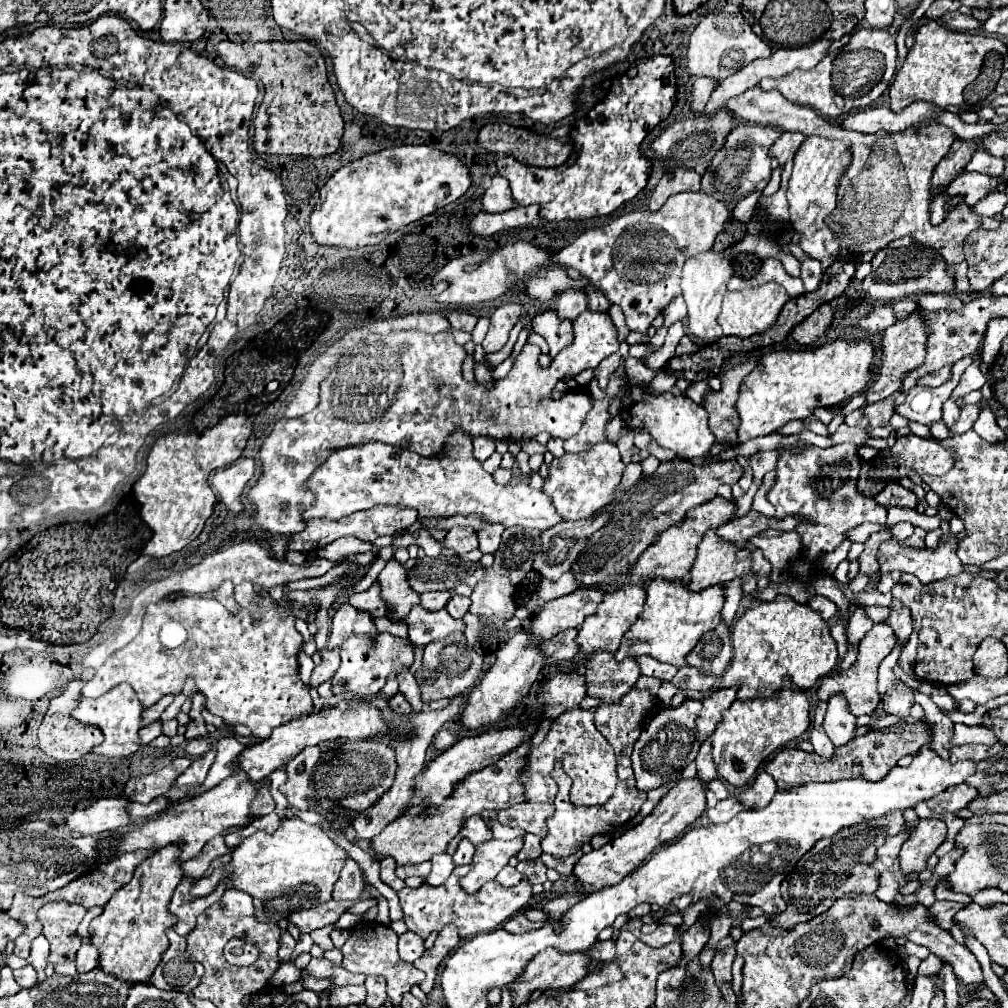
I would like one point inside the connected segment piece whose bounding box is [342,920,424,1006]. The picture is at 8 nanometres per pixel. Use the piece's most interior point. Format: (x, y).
(371, 949)

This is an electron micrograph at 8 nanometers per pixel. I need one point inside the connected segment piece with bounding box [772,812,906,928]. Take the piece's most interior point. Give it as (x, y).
(841, 865)

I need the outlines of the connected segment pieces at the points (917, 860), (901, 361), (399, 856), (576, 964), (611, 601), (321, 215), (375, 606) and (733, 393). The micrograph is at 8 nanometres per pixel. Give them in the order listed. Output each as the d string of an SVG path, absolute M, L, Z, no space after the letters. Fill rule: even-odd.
M922 818L912 830L910 840L902 844L900 850L900 866L904 874L922 872L926 868L928 856L944 842L946 824L940 818Z
M918 310L912 312L906 320L898 320L894 326L890 326L890 328L884 330L884 338L882 338L882 362L880 362L876 380L868 386L868 392L866 392L868 404L884 400L890 394L894 394L900 388L904 376L910 370L914 370L920 364L924 364L926 340L928 340L928 326L924 324L924 316L920 316Z
M524 742L512 752L508 752L504 758L500 758L496 764L470 772L464 780L460 780L460 784L456 784L454 792L444 800L444 804L408 808L404 814L392 820L378 836L374 836L374 850L380 854L380 858L394 856L396 864L420 864L424 860L430 860L434 854L446 852L448 842L460 832L462 824L470 816L484 810L504 810L518 802L524 802L524 788L518 780L518 774L526 766L528 748L530 742Z
M546 948L540 956L534 956L522 974L522 980L514 986L514 1006L526 1004L534 990L572 988L572 984L588 974L586 970L592 964L590 950L592 948L588 948L588 952L564 954L556 952L556 948Z
M646 582L644 584L624 584L620 588L616 588L616 592L608 592L604 596L604 600L598 606L598 612L594 616L588 616L576 636L576 642L580 644L580 654L576 654L574 664L580 668L584 664L584 658L596 650L608 650L608 652L616 652L624 632L636 622L638 614L642 612L642 604L644 604L644 596L646 596Z
M392 146L336 170L320 190L310 232L320 246L364 248L382 242L402 226L432 214L468 190L468 168L432 146Z
M374 582L374 584L372 584L368 590L364 590L364 592L352 594L352 596L348 598L348 602L350 602L354 608L368 610L372 616L384 616L384 614L386 614L386 600L382 600L380 582Z
M758 356L750 362L742 362L730 370L724 370L720 374L722 388L718 392L710 390L704 396L702 406L706 408L706 412L710 416L710 430L716 436L716 442L724 444L726 448L738 448L736 436L738 436L740 416L736 412L736 400L740 394L740 384L754 368L760 366L760 360L762 360L762 356Z

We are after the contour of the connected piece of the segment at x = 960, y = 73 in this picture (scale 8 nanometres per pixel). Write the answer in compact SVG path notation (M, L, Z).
M928 22L918 28L916 42L912 50L908 52L906 62L896 72L894 84L890 86L890 108L902 110L910 102L916 100L930 100L932 104L940 108L948 106L960 106L966 110L964 90L982 72L984 60L994 48L1004 48L1004 44L998 38L986 36L986 34L970 34L970 32L954 32L938 22Z

